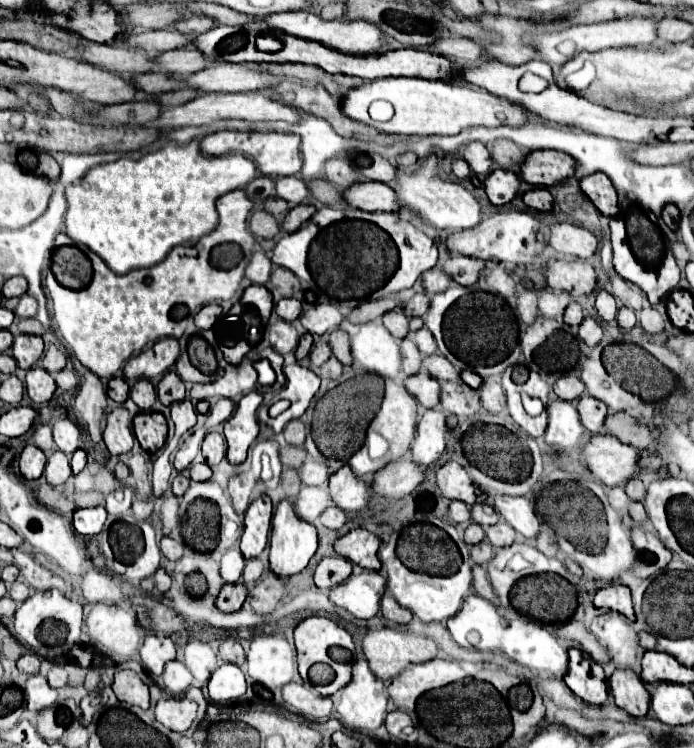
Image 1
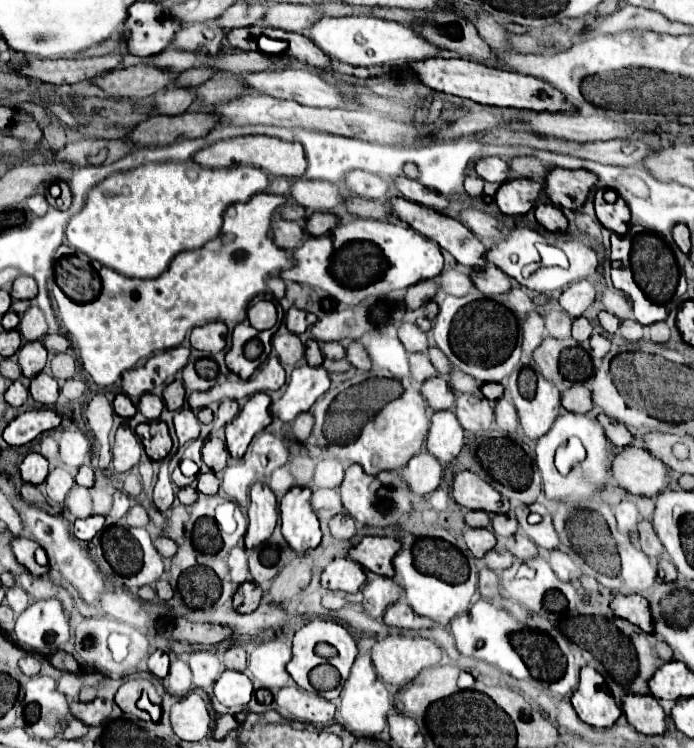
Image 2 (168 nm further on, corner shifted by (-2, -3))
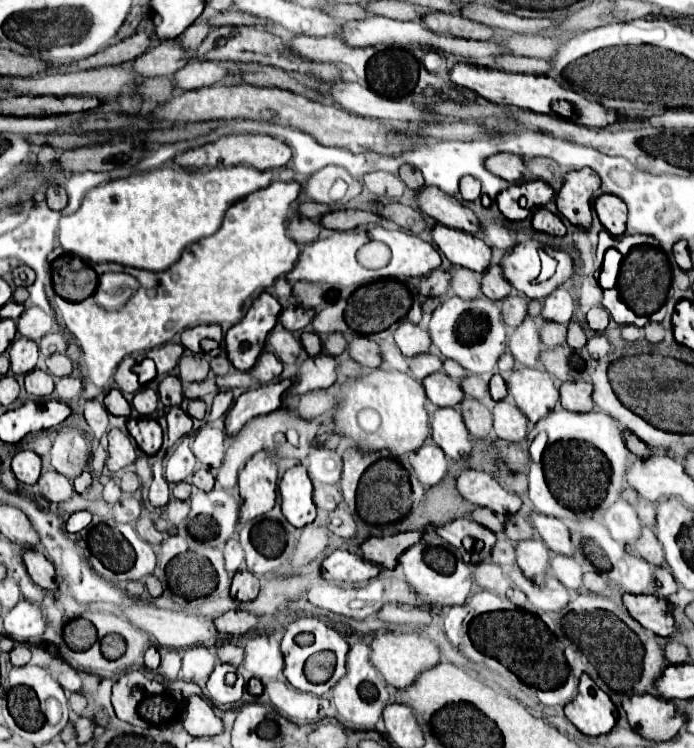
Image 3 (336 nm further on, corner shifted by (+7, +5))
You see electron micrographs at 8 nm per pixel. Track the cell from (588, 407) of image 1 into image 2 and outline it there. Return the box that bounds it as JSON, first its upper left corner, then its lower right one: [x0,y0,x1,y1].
[598,416,634,448]

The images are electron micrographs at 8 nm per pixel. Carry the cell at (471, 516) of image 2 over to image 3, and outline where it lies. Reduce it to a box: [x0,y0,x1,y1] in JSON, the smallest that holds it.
[471,508,501,532]

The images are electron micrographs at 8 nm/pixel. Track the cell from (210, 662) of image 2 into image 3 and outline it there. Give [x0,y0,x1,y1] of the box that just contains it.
[181,646,215,688]

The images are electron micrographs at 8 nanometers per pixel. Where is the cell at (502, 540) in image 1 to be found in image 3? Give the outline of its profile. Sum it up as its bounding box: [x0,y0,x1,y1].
[515,540,549,584]

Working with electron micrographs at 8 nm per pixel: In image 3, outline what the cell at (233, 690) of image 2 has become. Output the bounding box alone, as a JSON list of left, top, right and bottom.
[207,664,245,704]

